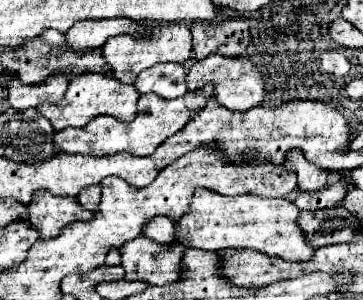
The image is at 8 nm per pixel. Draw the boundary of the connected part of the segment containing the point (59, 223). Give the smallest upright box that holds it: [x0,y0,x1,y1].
[29,190,93,238]

